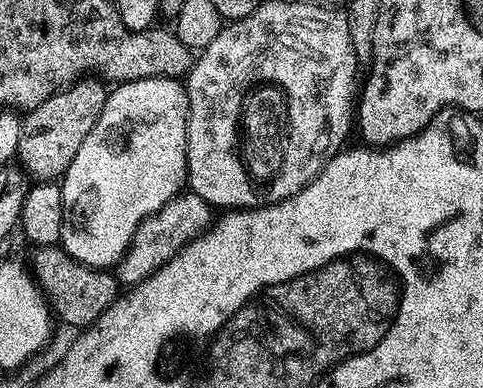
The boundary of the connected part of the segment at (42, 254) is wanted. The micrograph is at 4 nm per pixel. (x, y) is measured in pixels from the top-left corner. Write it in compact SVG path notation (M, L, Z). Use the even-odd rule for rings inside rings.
M60 245L43 246L36 251L37 259L31 266L31 274L36 285L41 285L45 293L44 301L54 315L61 317L60 321L66 326L88 328L97 321L97 317L119 297L119 283L112 273L105 268L84 266Z

